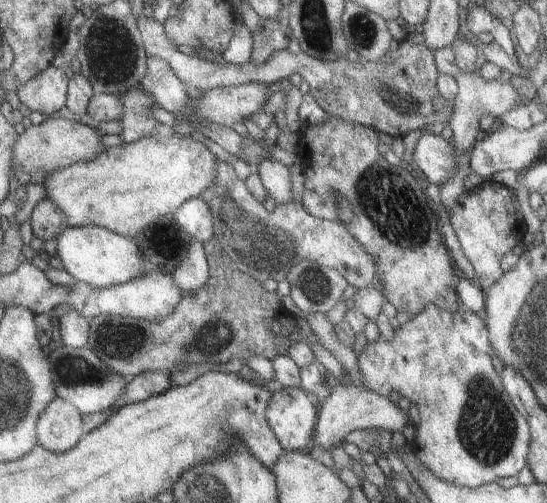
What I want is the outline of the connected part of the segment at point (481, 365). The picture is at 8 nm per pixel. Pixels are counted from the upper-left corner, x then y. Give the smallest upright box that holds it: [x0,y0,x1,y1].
[356,303,531,487]

